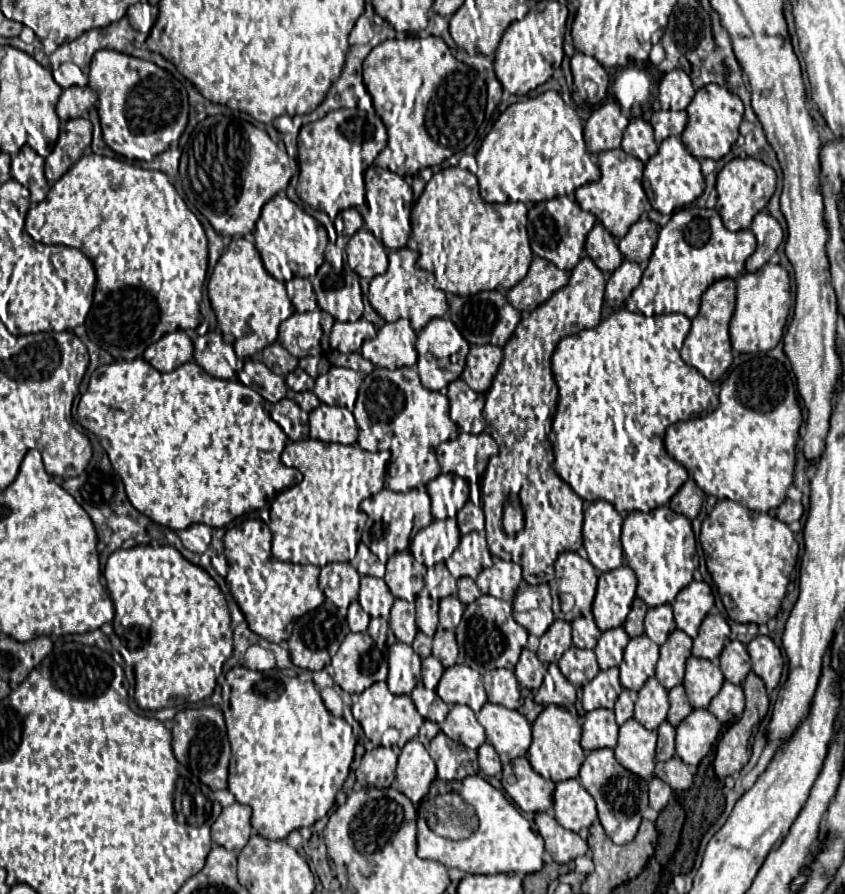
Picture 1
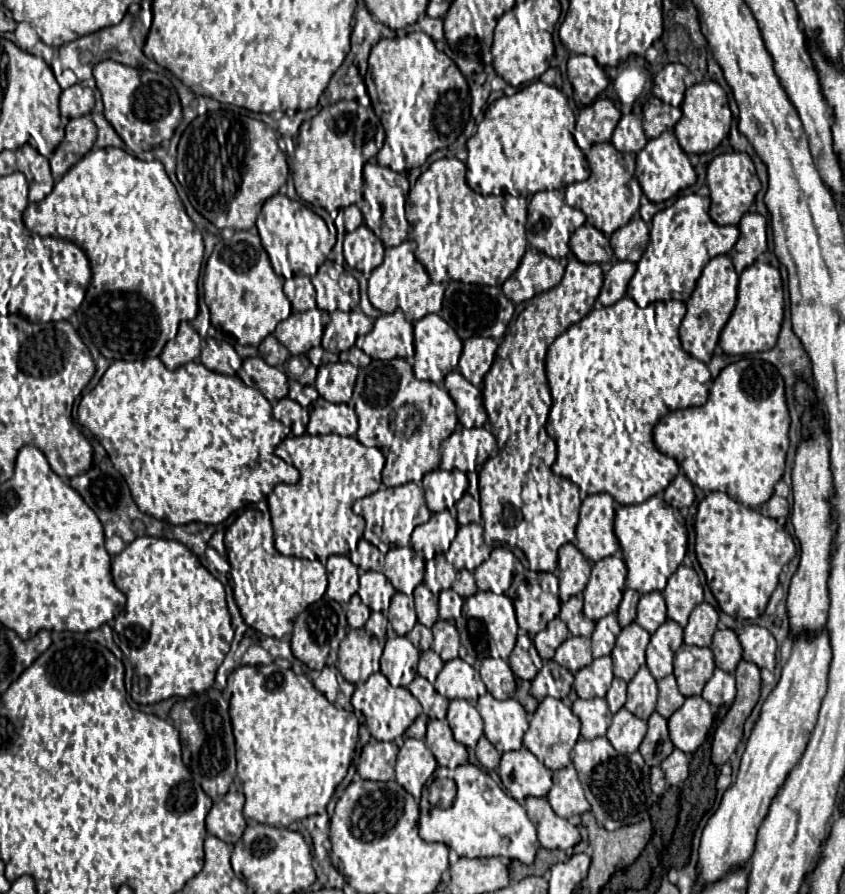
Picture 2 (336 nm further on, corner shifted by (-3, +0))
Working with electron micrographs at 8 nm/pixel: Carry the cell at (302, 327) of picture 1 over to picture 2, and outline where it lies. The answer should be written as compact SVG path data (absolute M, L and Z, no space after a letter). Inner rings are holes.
M318 308L307 312L293 312L277 326L275 338L279 338L279 342L293 356L299 356L311 350L313 346L321 346L323 328L329 321L329 313Z

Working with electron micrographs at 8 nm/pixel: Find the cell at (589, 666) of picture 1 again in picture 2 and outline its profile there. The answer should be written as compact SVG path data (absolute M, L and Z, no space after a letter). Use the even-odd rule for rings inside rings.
M569 636L555 652L553 658L557 664L565 666L571 674L579 672L581 668L589 666L593 662L591 656L591 640L589 638L579 638L579 636Z

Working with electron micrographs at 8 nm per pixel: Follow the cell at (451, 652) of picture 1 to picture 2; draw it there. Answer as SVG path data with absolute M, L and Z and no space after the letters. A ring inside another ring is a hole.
M437 620L431 630L433 630L433 636L435 636L435 642L433 642L431 650L437 652L443 662L453 660L461 646L457 628L447 620Z

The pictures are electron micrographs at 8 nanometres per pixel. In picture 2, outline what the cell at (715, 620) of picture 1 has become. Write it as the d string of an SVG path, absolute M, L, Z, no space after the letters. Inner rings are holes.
M703 602L699 604L689 618L689 624L685 626L685 644L691 646L711 646L713 634L717 630L717 622L719 622L719 614L717 610Z

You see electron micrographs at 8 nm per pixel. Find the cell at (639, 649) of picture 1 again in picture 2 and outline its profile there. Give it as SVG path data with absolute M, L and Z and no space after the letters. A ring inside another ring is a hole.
M637 622L621 630L611 652L613 672L617 678L629 682L637 674L637 670L645 664L645 650L649 640L651 640L649 632L643 630Z

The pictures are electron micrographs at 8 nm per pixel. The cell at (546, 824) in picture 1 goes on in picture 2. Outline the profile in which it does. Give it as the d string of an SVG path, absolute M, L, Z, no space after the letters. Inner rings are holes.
M527 798L527 816L537 828L537 836L547 850L567 850L581 842L579 830L565 818L557 816L545 798Z

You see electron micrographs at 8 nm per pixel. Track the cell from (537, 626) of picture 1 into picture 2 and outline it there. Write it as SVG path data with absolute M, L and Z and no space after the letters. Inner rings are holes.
M524 570L515 574L507 596L511 598L519 628L535 636L560 612L559 579L554 573Z

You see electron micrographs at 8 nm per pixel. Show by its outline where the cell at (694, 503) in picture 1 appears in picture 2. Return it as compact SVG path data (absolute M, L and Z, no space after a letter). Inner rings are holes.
M679 472L679 476L667 486L667 490L663 492L663 498L667 504L675 506L675 508L689 508L695 502L695 490L693 484L689 482L689 478Z

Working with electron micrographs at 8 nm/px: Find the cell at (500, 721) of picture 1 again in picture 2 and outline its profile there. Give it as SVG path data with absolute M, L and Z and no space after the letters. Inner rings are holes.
M485 694L477 702L477 710L485 722L485 736L499 752L519 750L523 746L523 734L529 730L527 712L515 700L495 700Z

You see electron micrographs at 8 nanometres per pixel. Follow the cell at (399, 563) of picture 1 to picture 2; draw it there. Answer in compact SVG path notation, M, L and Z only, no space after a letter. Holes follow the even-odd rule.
M411 546L389 550L385 556L383 574L395 586L395 590L411 596L415 586L423 582L425 562L411 550Z

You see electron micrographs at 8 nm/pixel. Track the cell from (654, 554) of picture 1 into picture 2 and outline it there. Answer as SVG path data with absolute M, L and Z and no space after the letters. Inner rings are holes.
M653 496L643 504L621 506L615 514L615 534L627 564L627 588L639 594L663 592L669 576L683 564L687 554L687 528L679 510L667 506L661 496Z

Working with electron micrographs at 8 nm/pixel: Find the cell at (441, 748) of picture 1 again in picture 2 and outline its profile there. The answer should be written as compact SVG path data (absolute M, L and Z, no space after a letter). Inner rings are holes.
M429 720L425 744L437 758L439 766L453 770L461 764L467 764L467 748L455 742L451 728L445 720Z

